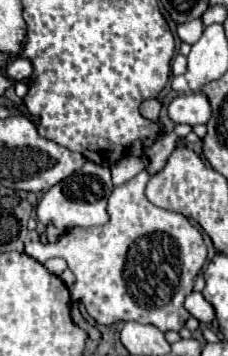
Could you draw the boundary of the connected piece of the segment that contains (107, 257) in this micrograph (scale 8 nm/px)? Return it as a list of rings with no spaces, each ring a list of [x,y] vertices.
[[[143,170],[127,184],[113,188],[107,204],[111,218],[105,226],[71,228],[53,244],[27,242],[25,254],[39,262],[47,256],[63,258],[75,274],[75,282],[69,286],[73,302],[83,302],[97,324],[135,320],[153,324],[161,332],[179,332],[191,318],[183,302],[207,262],[207,248],[201,232],[185,216],[161,210],[145,198],[147,180],[149,174]]]

